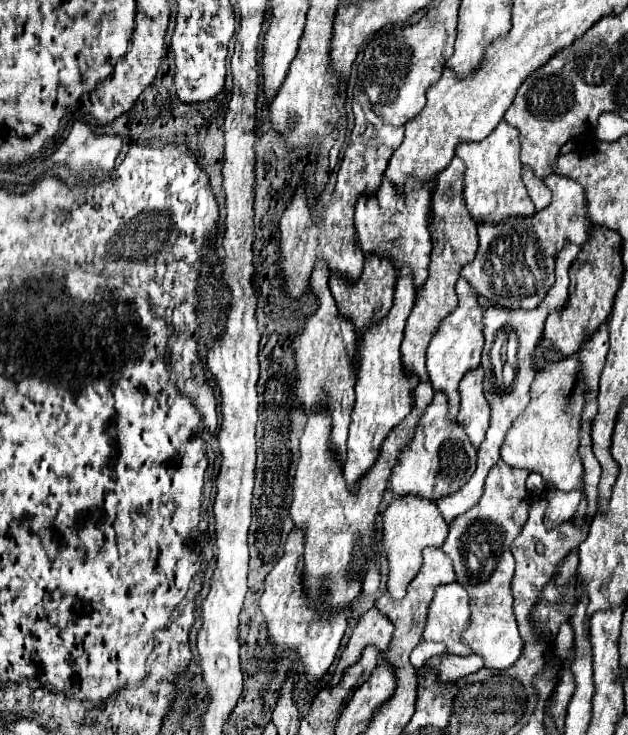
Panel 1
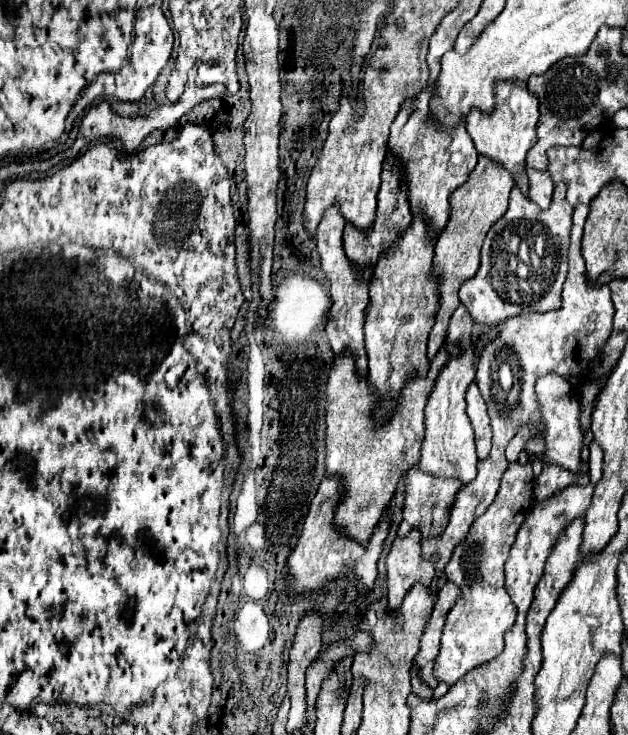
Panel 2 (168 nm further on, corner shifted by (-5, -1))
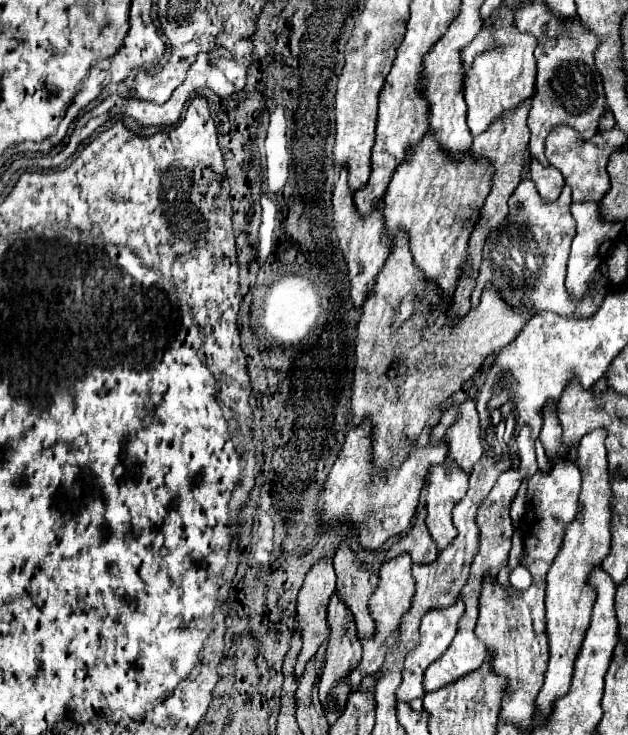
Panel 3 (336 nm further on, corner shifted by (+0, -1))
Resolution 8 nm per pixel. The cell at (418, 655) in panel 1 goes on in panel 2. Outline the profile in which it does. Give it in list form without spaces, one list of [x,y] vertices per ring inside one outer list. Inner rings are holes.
[[[413,664],[411,666],[412,692],[423,700],[431,700],[433,698],[433,690],[419,680],[416,674],[417,670],[419,670],[417,664]]]

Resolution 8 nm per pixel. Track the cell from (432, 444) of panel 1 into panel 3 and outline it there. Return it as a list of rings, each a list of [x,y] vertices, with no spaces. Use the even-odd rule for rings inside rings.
[[[418,514],[416,522],[412,524],[410,532],[406,534],[406,538],[396,542],[386,552],[386,562],[390,558],[400,556],[400,554],[410,554],[412,564],[430,564],[430,560],[434,560],[434,556],[438,556],[436,544],[430,538],[430,532],[428,532],[428,528],[424,524],[424,514]]]

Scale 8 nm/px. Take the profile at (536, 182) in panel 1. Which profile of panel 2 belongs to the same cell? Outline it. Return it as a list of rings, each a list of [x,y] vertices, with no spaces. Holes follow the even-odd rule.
[[[527,168],[527,176],[529,176],[529,198],[541,208],[547,210],[553,198],[553,190],[555,184],[549,178],[547,172],[539,172],[539,170],[531,170]]]

